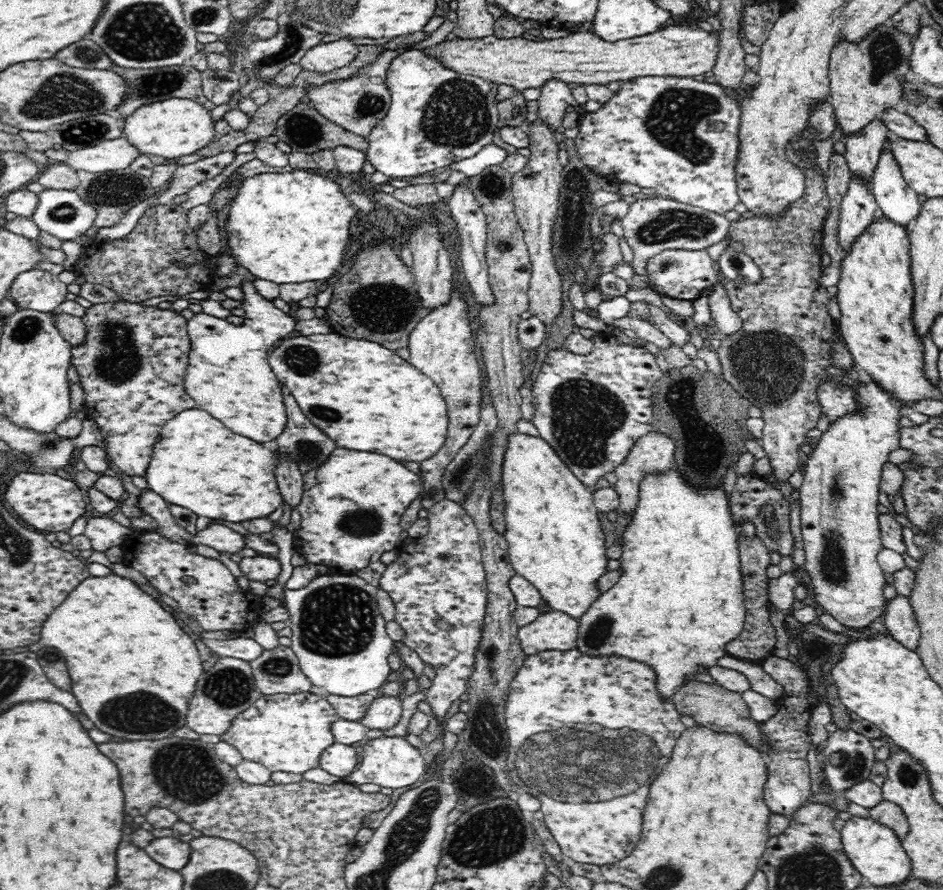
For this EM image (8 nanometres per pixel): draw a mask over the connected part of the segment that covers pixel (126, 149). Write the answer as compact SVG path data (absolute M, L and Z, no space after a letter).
M126 137L114 138L114 140L103 140L96 146L87 146L80 150L75 150L69 154L66 161L75 171L88 171L101 173L128 168L141 152Z

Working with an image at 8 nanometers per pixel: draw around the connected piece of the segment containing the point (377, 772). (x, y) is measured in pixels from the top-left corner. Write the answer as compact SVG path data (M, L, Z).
M384 735L381 738L374 738L374 740L367 739L359 745L359 752L360 764L358 764L358 768L344 778L345 783L352 784L352 786L359 788L363 784L375 784L382 788L404 788L413 785L424 774L424 758L420 751L408 743L406 737L386 737Z

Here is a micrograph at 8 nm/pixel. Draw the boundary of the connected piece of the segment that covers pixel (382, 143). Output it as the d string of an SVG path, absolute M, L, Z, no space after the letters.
M410 50L392 60L386 82L391 94L390 108L385 117L373 126L365 151L368 162L378 172L396 179L436 173L449 168L453 162L478 154L480 148L492 143L494 132L498 130L497 103L490 95L490 83L483 78L458 74L440 65L440 61L424 55L424 51Z

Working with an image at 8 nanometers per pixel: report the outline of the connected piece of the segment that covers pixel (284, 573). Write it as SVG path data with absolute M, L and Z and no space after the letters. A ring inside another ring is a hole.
M274 526L270 532L272 541L278 546L278 554L276 555L278 561L280 561L281 570L277 583L268 588L267 595L282 598L284 600L283 587L290 578L293 566L290 563L292 555L298 551L297 542L294 538L294 534L288 532L286 529L280 529L279 526Z

